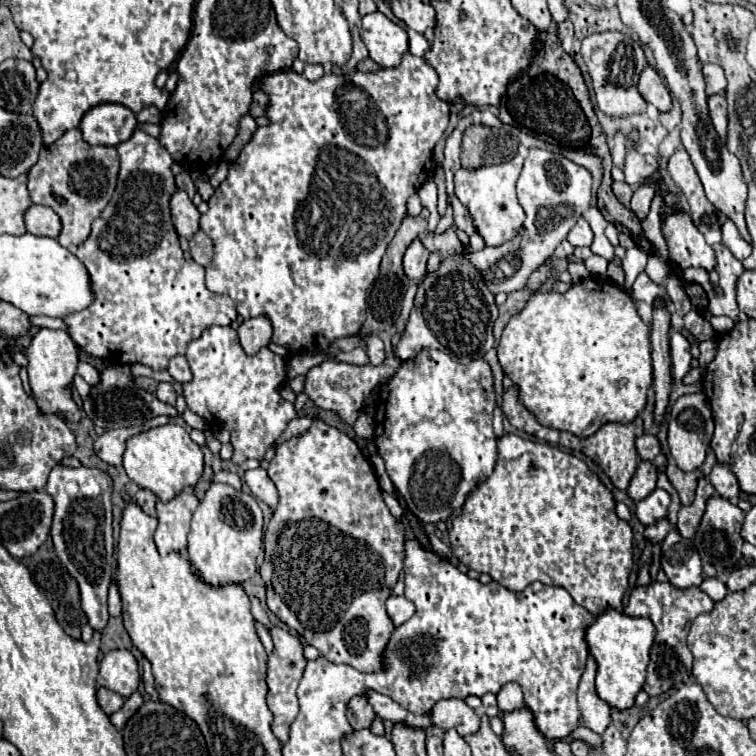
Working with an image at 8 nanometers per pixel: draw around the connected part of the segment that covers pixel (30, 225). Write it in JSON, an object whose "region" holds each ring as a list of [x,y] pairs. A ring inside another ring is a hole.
{"region":[[[31,206],[25,214],[25,226],[29,234],[57,238],[61,232],[59,216],[47,206]]]}

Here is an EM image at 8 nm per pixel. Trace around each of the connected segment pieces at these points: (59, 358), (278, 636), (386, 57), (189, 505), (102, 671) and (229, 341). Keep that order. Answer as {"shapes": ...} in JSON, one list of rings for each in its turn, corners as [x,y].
{"shapes":[[[[41,328],[31,346],[27,348],[27,368],[29,368],[29,384],[33,390],[33,398],[43,414],[61,414],[67,422],[79,422],[81,410],[71,396],[73,376],[77,372],[77,346],[65,330],[49,330]]],[[[271,628],[271,638],[275,642],[275,650],[269,656],[269,666],[267,666],[267,684],[269,684],[269,696],[267,696],[267,706],[273,712],[273,734],[277,736],[277,740],[281,744],[285,744],[289,740],[289,726],[295,720],[297,712],[299,712],[299,704],[297,704],[297,696],[295,690],[299,686],[303,668],[307,664],[305,656],[303,656],[303,644],[297,636],[293,636],[287,630],[281,628]]],[[[379,10],[363,16],[361,38],[369,50],[369,58],[381,68],[399,66],[401,56],[409,50],[407,32]]],[[[181,492],[171,502],[157,502],[157,520],[155,544],[161,556],[169,552],[183,552],[187,548],[187,534],[191,526],[191,516],[199,500],[191,492]]],[[[111,650],[99,664],[97,684],[105,686],[123,698],[129,698],[139,686],[137,660],[129,650]]],[[[231,326],[207,328],[187,346],[185,358],[193,372],[193,380],[183,384],[187,406],[205,418],[209,428],[227,428],[231,432],[231,444],[235,448],[231,460],[235,464],[247,458],[261,460],[287,424],[297,418],[293,404],[279,396],[279,388],[287,380],[285,360],[269,348],[261,348],[255,356],[247,356]]]]}

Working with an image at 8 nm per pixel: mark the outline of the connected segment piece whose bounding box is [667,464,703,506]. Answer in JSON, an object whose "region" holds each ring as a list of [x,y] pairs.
{"region":[[[669,464],[667,466],[667,476],[669,476],[669,482],[675,486],[683,506],[691,504],[693,498],[695,498],[695,488],[697,488],[697,476],[703,476],[703,472],[683,472],[679,470],[675,464]]]}

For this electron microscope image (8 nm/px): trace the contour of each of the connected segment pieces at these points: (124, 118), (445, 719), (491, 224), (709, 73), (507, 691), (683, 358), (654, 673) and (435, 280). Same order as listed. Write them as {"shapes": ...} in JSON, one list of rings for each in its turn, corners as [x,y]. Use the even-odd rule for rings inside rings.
{"shapes":[[[[97,104],[85,112],[79,130],[89,144],[117,146],[131,138],[137,126],[135,114],[121,104]]],[[[439,700],[431,710],[431,722],[441,730],[447,732],[449,728],[457,730],[459,736],[467,736],[479,730],[479,716],[473,708],[469,708],[463,700]]],[[[515,156],[505,164],[491,164],[483,168],[459,168],[455,172],[455,196],[467,204],[477,232],[485,238],[487,246],[501,246],[515,238],[525,220],[525,212],[515,196],[515,182],[521,174],[523,158]]],[[[705,64],[703,66],[703,76],[705,76],[705,84],[707,84],[707,94],[721,94],[725,92],[727,80],[723,74],[723,68],[717,64]]],[[[515,682],[505,684],[497,692],[497,702],[499,702],[499,708],[503,712],[513,712],[517,708],[523,708],[523,692],[521,692],[519,684],[515,684]]],[[[681,332],[671,334],[671,360],[673,360],[673,380],[681,382],[683,376],[689,372],[691,364],[691,344]]],[[[655,582],[649,586],[639,586],[631,592],[625,614],[649,618],[657,628],[655,644],[651,648],[651,662],[647,668],[647,682],[643,686],[643,690],[649,696],[659,696],[659,694],[671,690],[673,686],[679,686],[679,684],[685,684],[691,680],[693,656],[685,644],[685,638],[687,638],[689,626],[695,620],[695,616],[699,616],[703,612],[711,612],[713,604],[715,602],[705,592],[701,592],[699,588],[679,590],[671,582]]],[[[447,258],[441,262],[439,270],[433,272],[431,276],[427,276],[423,280],[423,284],[419,286],[419,292],[415,298],[415,308],[411,310],[411,318],[407,322],[405,334],[403,334],[401,342],[397,344],[397,356],[401,360],[411,360],[421,352],[421,348],[437,348],[437,350],[447,352],[453,360],[463,360],[463,364],[467,364],[467,360],[481,358],[489,348],[493,348],[491,330],[493,330],[495,320],[497,320],[495,296],[485,286],[481,274],[469,262],[461,262],[459,258]]]]}

